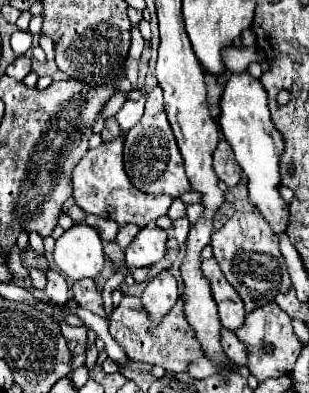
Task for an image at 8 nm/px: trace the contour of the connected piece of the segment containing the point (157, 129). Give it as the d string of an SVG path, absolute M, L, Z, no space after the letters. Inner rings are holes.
M154 89L146 101L146 111L142 119L126 133L124 141L124 171L130 177L132 185L144 193L166 193L170 197L180 197L188 191L192 191L190 179L184 171L184 161L180 157L176 139L172 135L172 129L168 125L164 105L162 105L162 93L160 89ZM158 155L158 157L148 157Z

